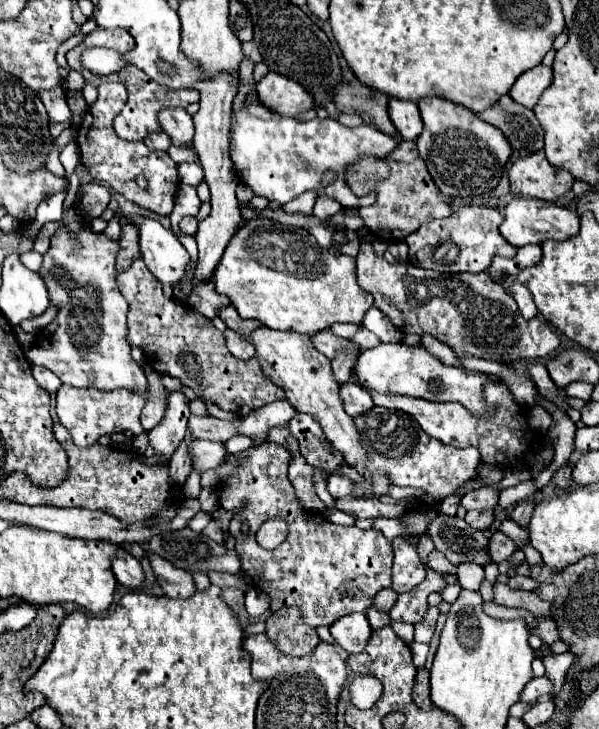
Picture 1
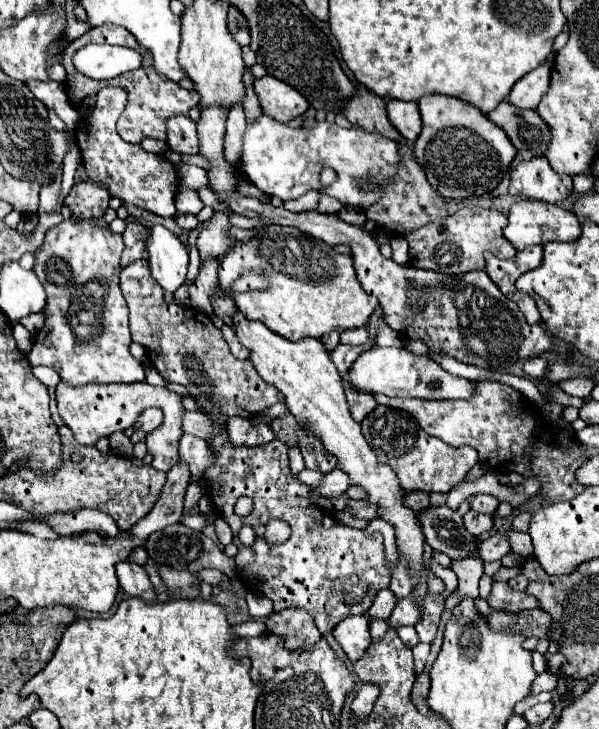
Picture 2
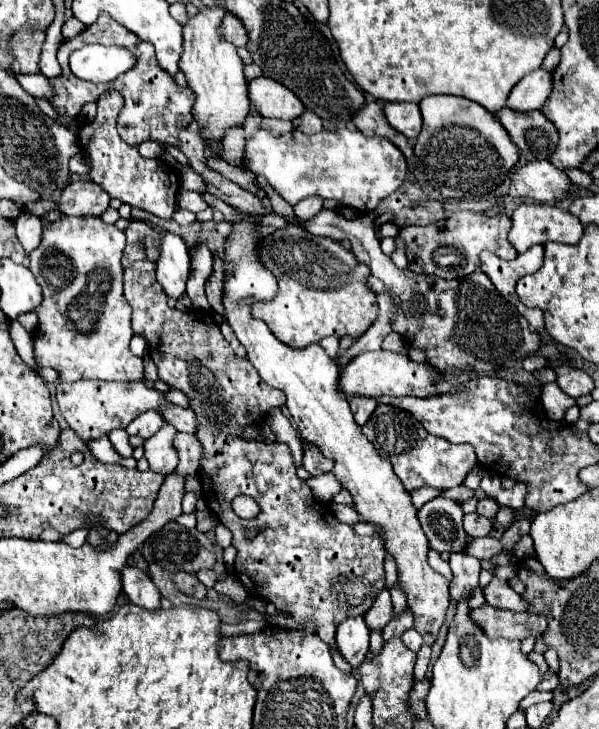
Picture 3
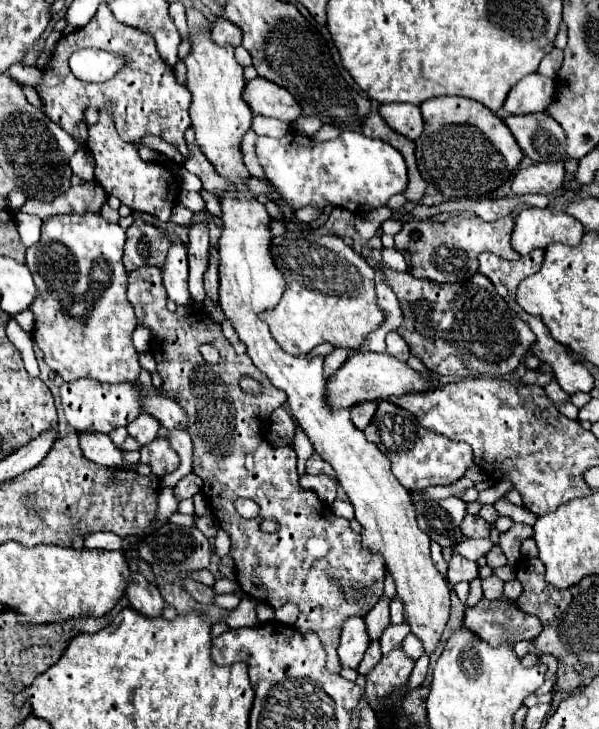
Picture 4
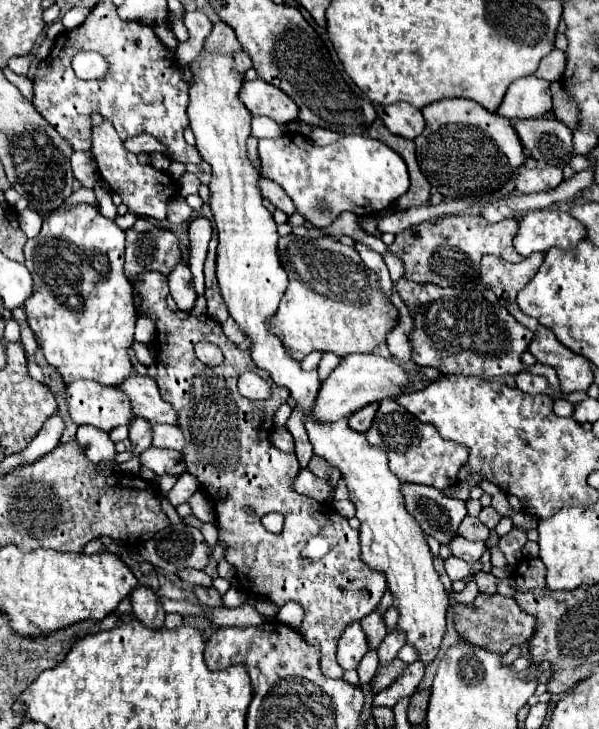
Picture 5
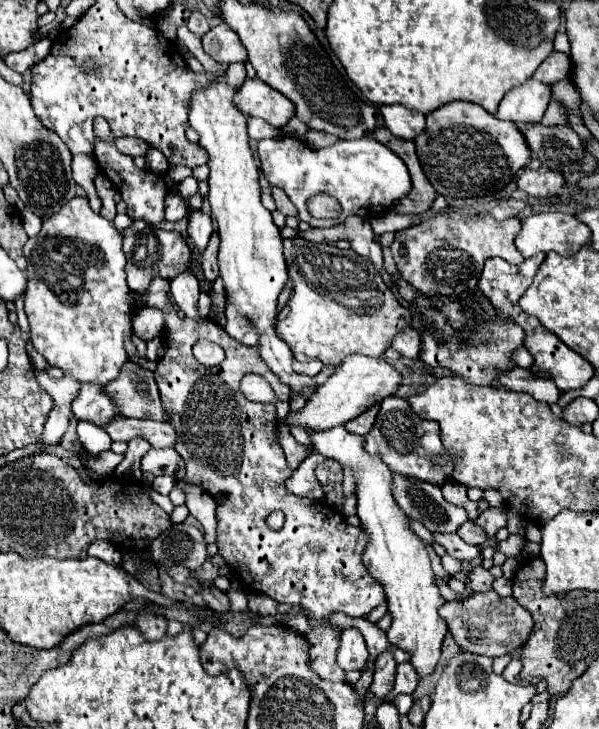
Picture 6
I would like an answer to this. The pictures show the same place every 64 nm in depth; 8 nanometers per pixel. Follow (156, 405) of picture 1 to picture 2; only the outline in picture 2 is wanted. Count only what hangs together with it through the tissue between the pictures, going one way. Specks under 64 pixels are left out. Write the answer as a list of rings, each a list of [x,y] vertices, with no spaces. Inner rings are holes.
[[[146,408],[146,410],[140,414],[138,422],[136,422],[136,426],[138,426],[140,430],[144,430],[146,434],[152,432],[152,430],[156,430],[160,424],[162,424],[162,410],[160,410],[160,408]]]

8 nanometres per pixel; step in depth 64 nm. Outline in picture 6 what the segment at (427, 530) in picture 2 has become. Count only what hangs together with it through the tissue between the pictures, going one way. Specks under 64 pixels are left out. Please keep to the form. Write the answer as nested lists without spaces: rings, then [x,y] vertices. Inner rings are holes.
[[[394,474],[396,502],[414,520],[422,522],[432,534],[452,534],[468,520],[462,506],[450,504],[438,486]]]

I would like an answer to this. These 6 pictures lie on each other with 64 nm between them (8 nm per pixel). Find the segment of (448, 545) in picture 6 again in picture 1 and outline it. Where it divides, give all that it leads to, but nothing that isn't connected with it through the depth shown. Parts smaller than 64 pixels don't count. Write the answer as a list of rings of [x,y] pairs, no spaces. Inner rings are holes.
[[[494,532],[490,536],[490,556],[492,556],[492,562],[500,564],[500,562],[508,560],[516,550],[518,550],[516,542],[512,538],[508,538],[506,534]]]

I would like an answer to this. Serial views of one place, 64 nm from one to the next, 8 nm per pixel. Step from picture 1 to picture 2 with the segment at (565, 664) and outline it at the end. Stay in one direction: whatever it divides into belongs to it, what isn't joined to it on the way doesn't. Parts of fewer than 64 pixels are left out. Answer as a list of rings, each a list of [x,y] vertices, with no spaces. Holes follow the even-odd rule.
[[[544,654],[546,662],[548,662],[548,670],[554,674],[554,676],[560,676],[562,674],[562,666],[566,664],[566,656],[564,654]]]

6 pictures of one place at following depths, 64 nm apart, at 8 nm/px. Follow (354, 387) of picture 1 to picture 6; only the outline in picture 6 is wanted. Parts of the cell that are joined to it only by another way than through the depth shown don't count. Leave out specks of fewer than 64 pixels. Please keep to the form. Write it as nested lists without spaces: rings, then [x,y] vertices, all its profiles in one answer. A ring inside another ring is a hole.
[[[378,404],[376,406],[370,406],[366,412],[362,412],[360,416],[348,420],[344,426],[350,430],[350,432],[356,432],[356,434],[368,434],[374,420],[376,420],[376,414],[378,414]]]

